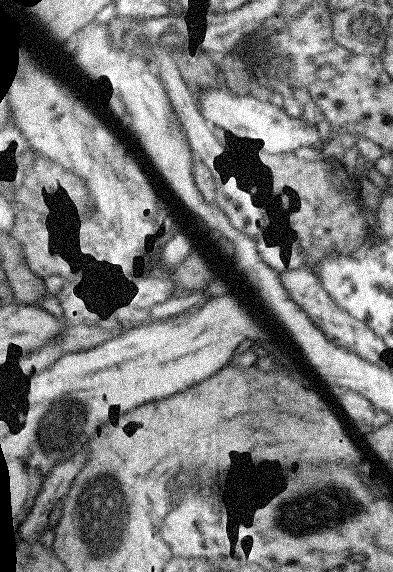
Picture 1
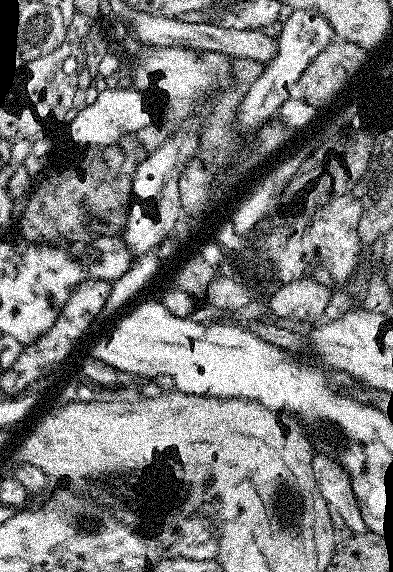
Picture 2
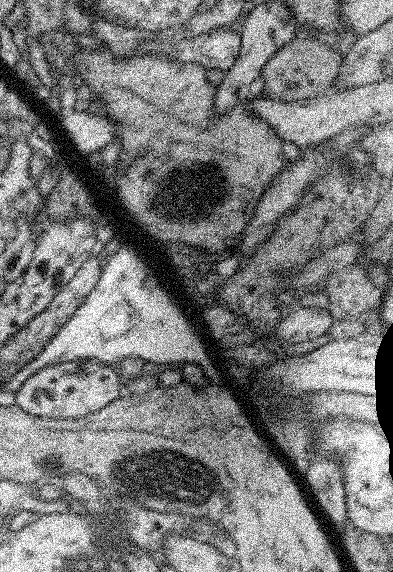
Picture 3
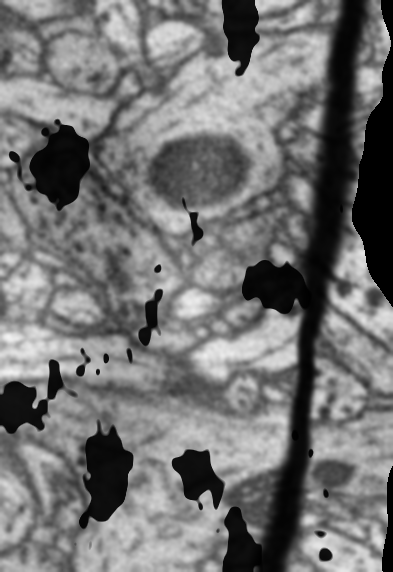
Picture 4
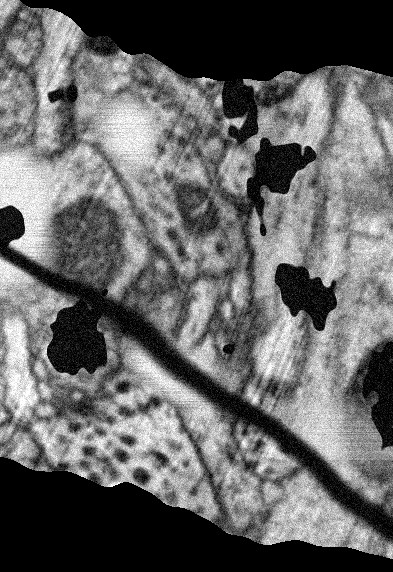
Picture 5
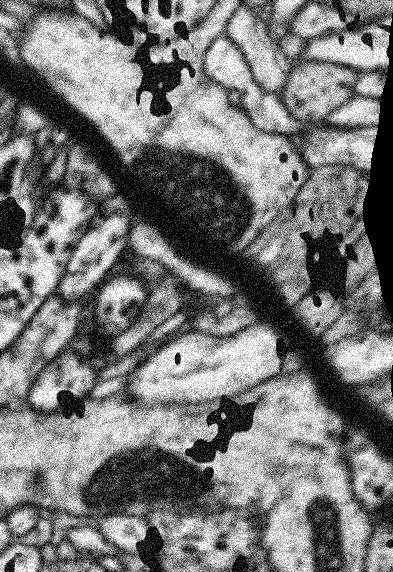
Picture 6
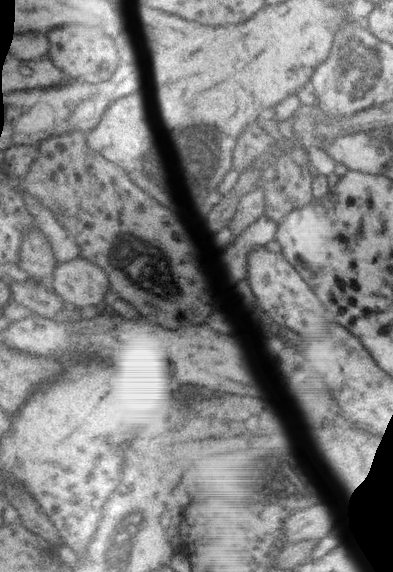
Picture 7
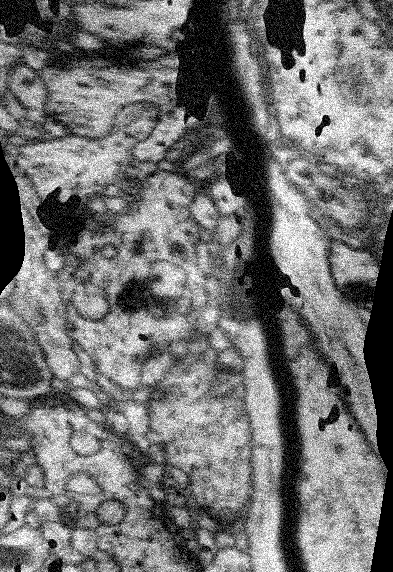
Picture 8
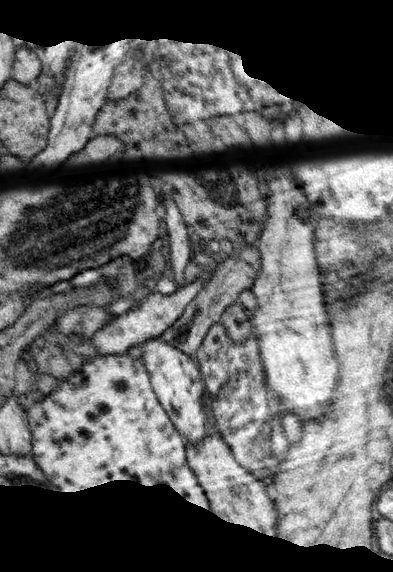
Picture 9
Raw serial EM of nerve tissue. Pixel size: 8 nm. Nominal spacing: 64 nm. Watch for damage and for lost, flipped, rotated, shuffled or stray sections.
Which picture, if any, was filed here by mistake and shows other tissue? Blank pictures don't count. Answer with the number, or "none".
8

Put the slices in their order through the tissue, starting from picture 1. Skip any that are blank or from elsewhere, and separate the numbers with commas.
1, 2, 3, 4, 5, 6, 7, 9

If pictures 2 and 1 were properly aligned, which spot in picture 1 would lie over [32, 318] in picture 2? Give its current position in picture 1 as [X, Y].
[362, 306]

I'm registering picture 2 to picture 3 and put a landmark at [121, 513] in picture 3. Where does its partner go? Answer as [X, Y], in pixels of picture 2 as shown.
[82, 529]

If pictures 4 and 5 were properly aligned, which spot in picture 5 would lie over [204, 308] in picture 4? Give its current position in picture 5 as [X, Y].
[206, 303]

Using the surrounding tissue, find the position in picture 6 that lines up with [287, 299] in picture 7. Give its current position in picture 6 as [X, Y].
[82, 276]

